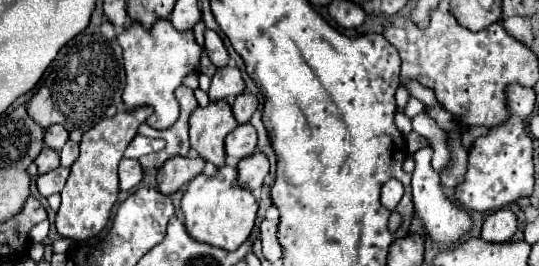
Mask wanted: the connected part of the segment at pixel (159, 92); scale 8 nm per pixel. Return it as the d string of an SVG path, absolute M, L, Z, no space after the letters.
M162 19L152 29L144 29L138 21L134 21L124 33L118 37L124 57L124 71L126 71L126 85L122 93L122 101L126 111L134 111L138 107L152 107L154 113L150 115L150 125L156 129L166 129L176 123L180 115L180 105L174 97L176 87L182 85L182 79L196 71L200 65L202 49L194 39L192 31L178 31L172 27L170 21Z

